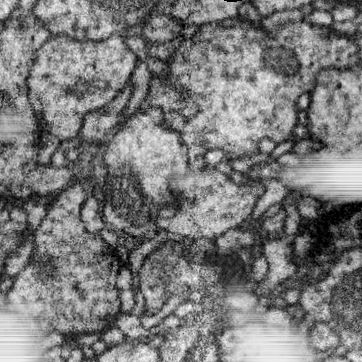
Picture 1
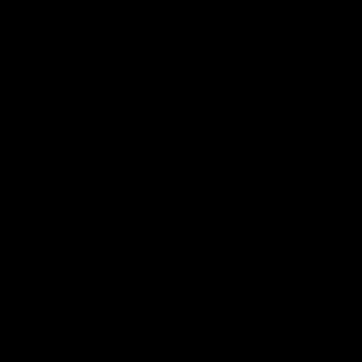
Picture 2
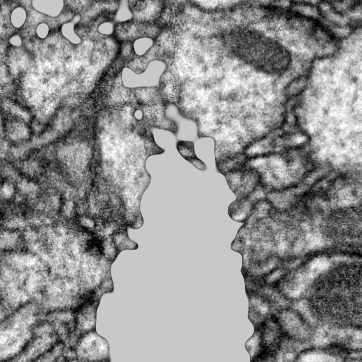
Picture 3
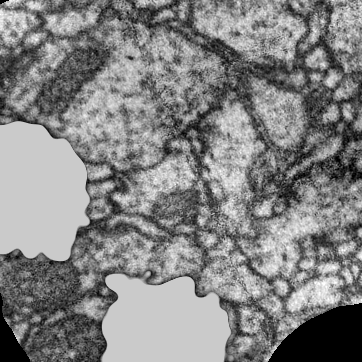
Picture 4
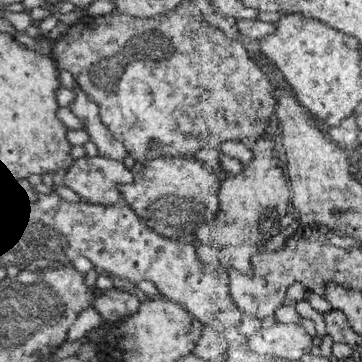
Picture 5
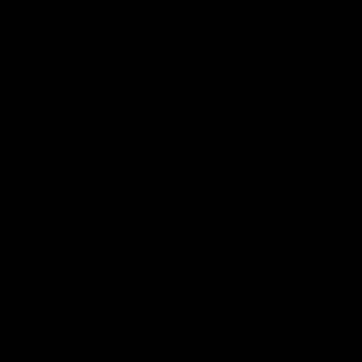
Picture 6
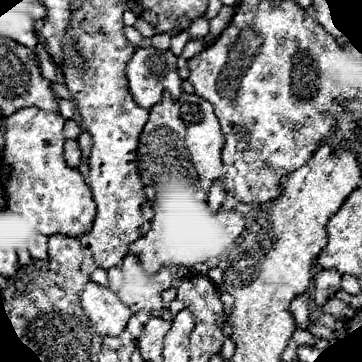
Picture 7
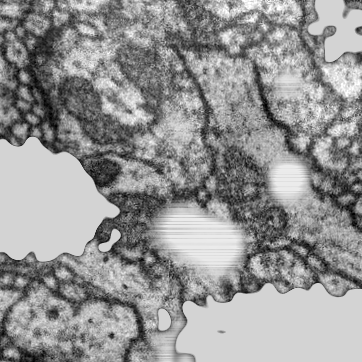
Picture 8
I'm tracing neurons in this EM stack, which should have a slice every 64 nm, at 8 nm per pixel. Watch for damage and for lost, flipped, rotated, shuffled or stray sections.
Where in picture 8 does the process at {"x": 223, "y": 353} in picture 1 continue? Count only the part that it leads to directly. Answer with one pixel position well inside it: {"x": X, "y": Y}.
{"x": 85, "y": 340}

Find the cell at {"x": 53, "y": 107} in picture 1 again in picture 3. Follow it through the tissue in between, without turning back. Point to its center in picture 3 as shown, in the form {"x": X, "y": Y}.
{"x": 62, "y": 68}

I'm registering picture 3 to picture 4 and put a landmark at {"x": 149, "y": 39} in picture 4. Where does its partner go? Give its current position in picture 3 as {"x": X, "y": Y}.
{"x": 161, "y": 44}

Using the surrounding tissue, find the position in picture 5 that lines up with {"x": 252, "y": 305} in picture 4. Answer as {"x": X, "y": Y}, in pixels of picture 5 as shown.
{"x": 218, "y": 332}

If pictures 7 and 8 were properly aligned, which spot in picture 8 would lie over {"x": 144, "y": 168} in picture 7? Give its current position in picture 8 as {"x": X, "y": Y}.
{"x": 124, "y": 244}

